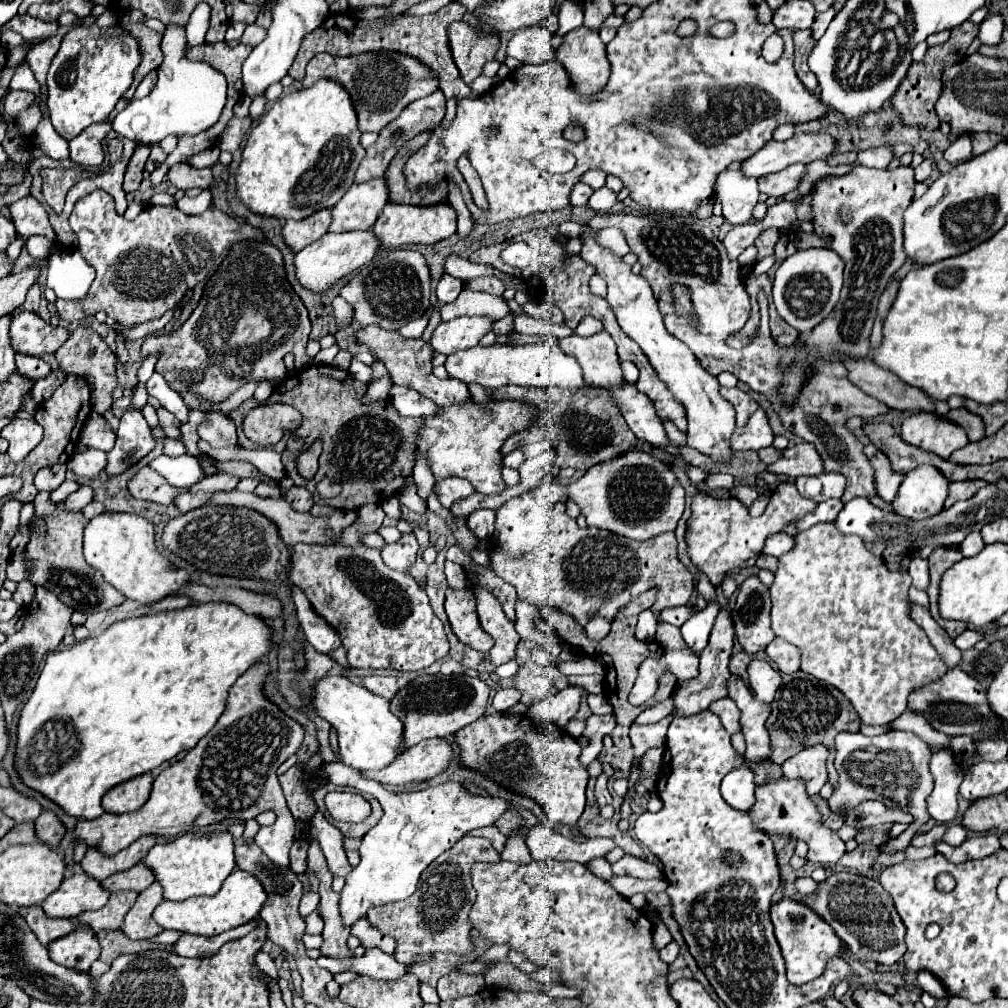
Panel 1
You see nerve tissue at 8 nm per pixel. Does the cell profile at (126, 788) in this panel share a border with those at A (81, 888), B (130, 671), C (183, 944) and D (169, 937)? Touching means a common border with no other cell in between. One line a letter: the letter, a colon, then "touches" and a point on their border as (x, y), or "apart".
A: apart
B: touches (118, 784)
C: apart
D: apart

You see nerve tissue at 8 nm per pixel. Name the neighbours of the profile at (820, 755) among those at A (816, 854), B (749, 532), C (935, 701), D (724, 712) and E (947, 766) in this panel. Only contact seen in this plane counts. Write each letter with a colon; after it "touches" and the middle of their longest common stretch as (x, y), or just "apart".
A: touches (802, 781)
B: apart
C: apart
D: apart
E: apart

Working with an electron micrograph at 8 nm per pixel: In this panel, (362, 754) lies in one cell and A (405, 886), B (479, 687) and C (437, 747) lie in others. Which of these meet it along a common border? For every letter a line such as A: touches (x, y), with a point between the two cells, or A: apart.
A: touches (348, 766)
B: touches (402, 725)
C: touches (383, 767)

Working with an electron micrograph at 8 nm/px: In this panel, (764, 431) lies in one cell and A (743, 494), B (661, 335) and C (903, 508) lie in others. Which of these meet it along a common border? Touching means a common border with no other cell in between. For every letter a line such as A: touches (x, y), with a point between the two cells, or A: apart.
A: apart
B: touches (729, 440)
C: apart

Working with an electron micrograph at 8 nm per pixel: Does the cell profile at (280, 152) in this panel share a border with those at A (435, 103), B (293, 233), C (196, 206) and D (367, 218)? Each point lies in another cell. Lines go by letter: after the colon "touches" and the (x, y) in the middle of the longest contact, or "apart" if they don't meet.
A: touches (358, 165)
B: touches (307, 217)
C: apart
D: touches (342, 196)

